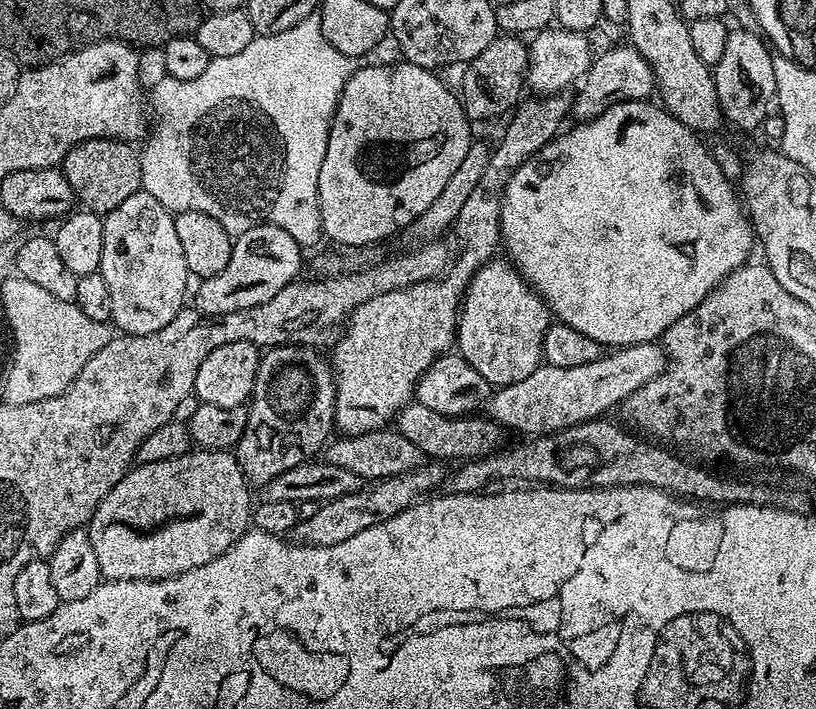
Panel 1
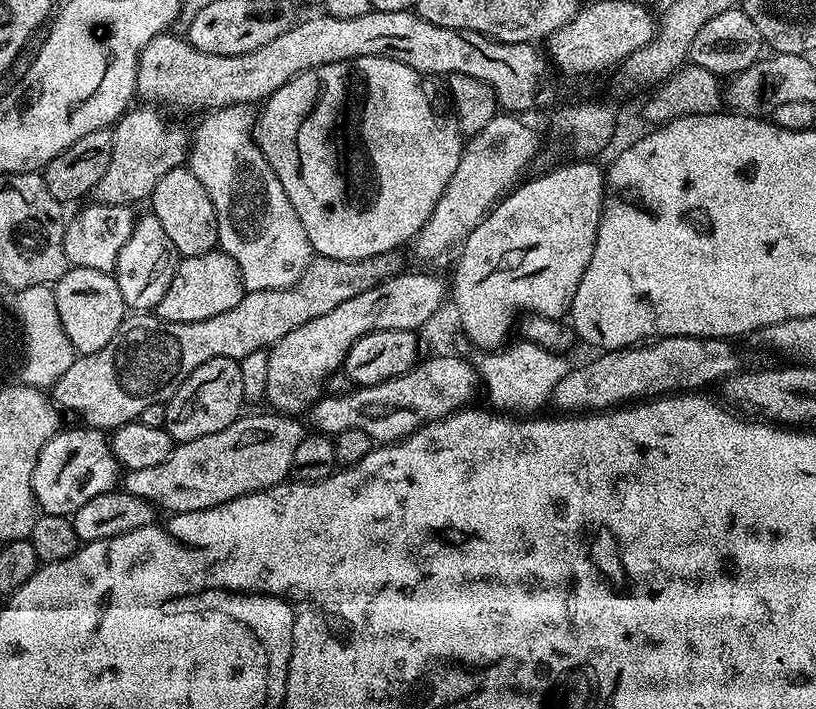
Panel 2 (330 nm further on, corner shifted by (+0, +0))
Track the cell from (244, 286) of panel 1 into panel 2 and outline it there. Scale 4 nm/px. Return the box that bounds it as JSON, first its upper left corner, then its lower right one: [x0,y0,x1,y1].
[154,250,245,322]

